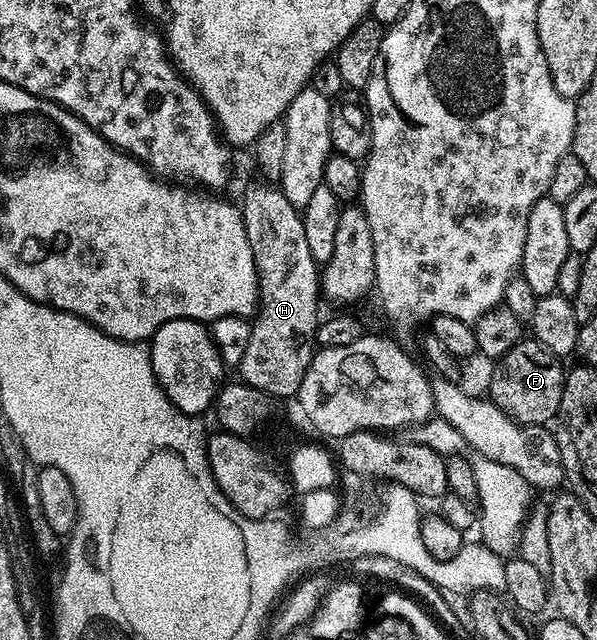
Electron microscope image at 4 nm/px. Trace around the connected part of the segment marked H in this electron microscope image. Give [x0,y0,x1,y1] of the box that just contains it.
[238,182,322,400]

